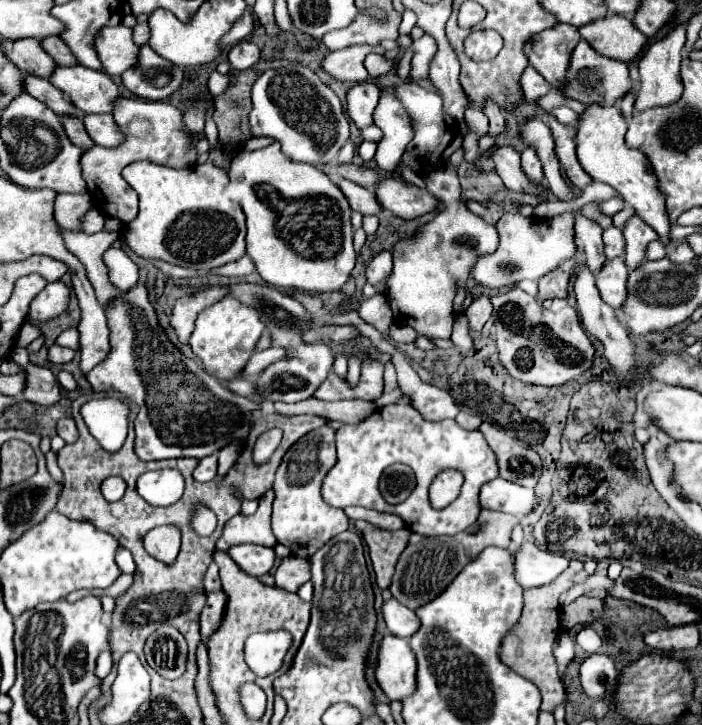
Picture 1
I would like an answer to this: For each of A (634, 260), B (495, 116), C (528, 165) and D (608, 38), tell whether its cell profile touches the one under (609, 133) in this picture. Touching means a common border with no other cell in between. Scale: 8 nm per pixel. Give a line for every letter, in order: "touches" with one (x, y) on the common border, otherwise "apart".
A: touches (647, 224)
B: apart
C: apart
D: apart

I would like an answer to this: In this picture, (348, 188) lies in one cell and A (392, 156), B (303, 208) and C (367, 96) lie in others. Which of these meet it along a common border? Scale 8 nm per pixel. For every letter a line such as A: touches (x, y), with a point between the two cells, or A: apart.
A: apart
B: touches (345, 196)
C: apart

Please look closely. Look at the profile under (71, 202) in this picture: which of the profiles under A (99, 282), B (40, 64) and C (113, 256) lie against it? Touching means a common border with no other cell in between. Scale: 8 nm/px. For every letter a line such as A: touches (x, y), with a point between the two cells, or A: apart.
A: touches (70, 230)
B: apart
C: apart

